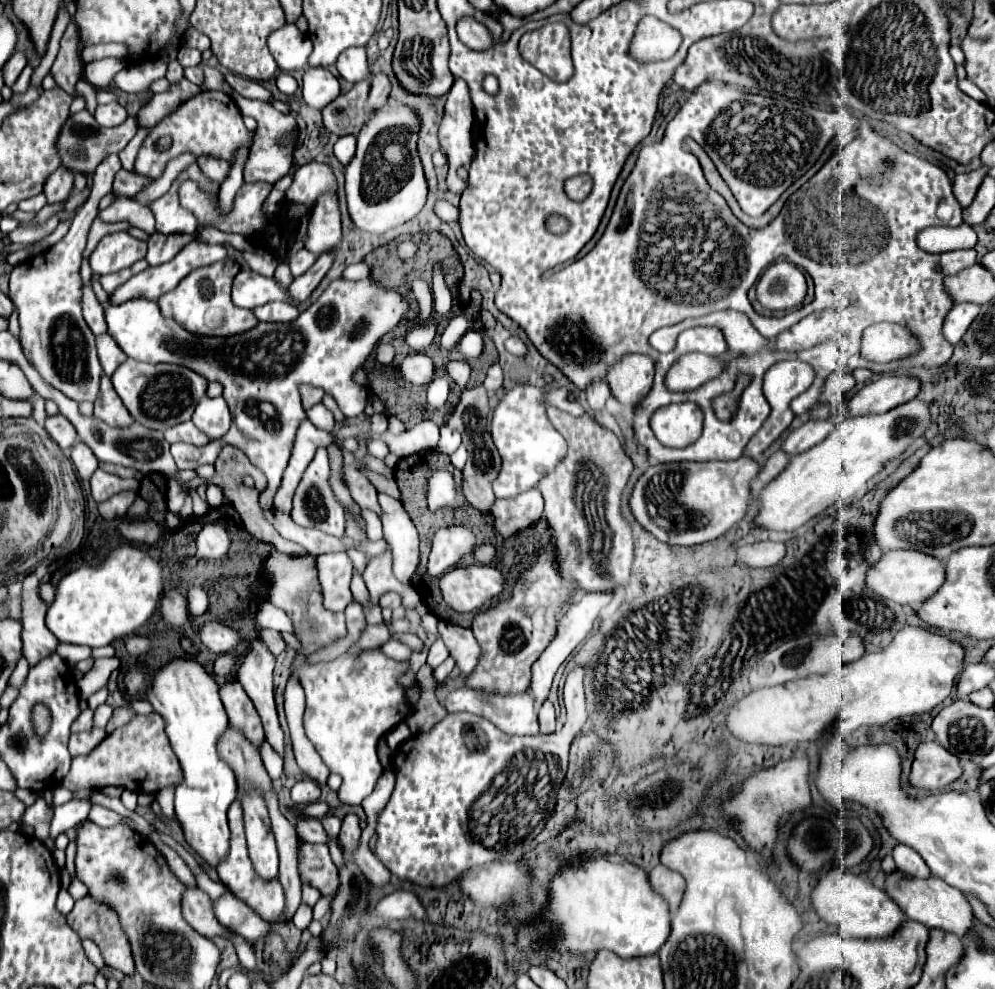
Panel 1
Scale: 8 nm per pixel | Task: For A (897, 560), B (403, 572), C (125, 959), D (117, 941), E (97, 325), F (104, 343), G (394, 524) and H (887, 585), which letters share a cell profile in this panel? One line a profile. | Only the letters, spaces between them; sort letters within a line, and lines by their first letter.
A H
B G
C D
E
F

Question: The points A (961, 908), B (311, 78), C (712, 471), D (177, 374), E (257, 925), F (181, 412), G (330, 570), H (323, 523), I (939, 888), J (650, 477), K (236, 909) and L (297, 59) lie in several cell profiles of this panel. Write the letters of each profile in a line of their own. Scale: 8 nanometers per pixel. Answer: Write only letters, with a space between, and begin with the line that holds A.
A I
B
C J
D F
E K
G
H
L

